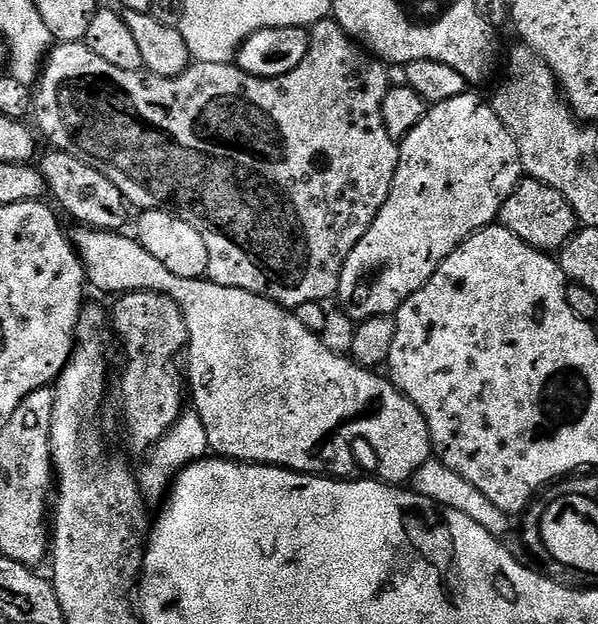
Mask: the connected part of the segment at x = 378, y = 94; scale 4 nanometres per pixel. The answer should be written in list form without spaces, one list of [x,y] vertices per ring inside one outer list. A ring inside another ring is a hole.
[[[332,18],[320,20],[318,24],[309,28],[309,49],[307,50],[307,58],[303,58],[303,62],[299,62],[299,66],[295,66],[295,70],[291,70],[291,74],[283,74],[279,78],[259,78],[247,74],[244,70],[237,67],[236,63],[232,64],[199,64],[190,63],[189,69],[178,76],[157,76],[155,73],[142,70],[132,72],[131,70],[119,70],[119,66],[111,66],[111,62],[99,58],[99,54],[92,52],[85,43],[80,44],[62,44],[58,43],[56,47],[50,51],[42,69],[41,75],[35,85],[33,94],[33,112],[35,120],[37,116],[37,124],[41,127],[40,135],[50,140],[52,147],[59,152],[66,152],[75,158],[79,158],[79,162],[87,162],[87,166],[95,166],[95,170],[99,170],[99,174],[103,174],[107,178],[111,178],[111,182],[115,182],[115,186],[119,186],[119,190],[125,196],[126,201],[134,209],[163,210],[175,214],[179,218],[183,218],[183,222],[187,222],[187,226],[195,226],[195,230],[199,230],[199,235],[203,238],[203,243],[207,246],[207,258],[209,259],[208,279],[214,280],[219,286],[227,286],[235,290],[247,290],[251,294],[259,294],[268,300],[274,300],[276,304],[280,304],[282,308],[296,310],[299,306],[303,306],[303,302],[329,302],[337,295],[337,287],[339,286],[339,278],[343,274],[343,266],[347,262],[347,258],[351,254],[351,250],[355,250],[355,246],[359,242],[359,238],[363,238],[363,234],[367,234],[367,230],[371,226],[371,222],[375,222],[375,218],[379,214],[379,210],[383,206],[383,202],[387,202],[387,198],[391,194],[391,186],[395,178],[395,170],[399,166],[399,154],[401,149],[398,141],[391,138],[391,134],[387,134],[387,126],[383,126],[383,98],[387,98],[389,93],[389,79],[387,78],[387,67],[378,57],[370,54],[366,49],[362,48],[356,40],[347,35],[344,30],[338,26],[337,21]]]

